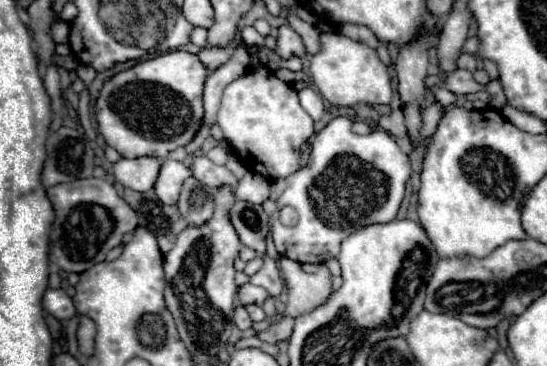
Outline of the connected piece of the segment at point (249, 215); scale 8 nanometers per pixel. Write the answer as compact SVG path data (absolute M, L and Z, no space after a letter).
M235 200L229 210L229 218L231 218L231 224L233 224L239 240L247 248L263 254L265 252L265 236L269 230L269 218L267 218L263 206Z

